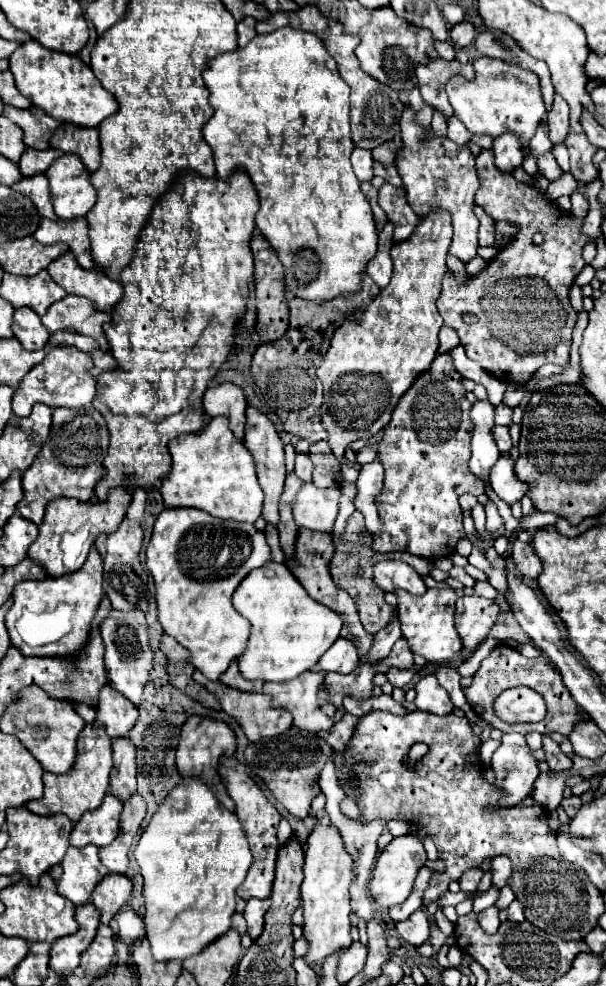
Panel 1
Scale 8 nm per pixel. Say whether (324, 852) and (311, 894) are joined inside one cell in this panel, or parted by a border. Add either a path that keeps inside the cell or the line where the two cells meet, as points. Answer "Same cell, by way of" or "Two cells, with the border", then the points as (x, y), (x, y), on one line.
Same cell, by way of (327, 873)

